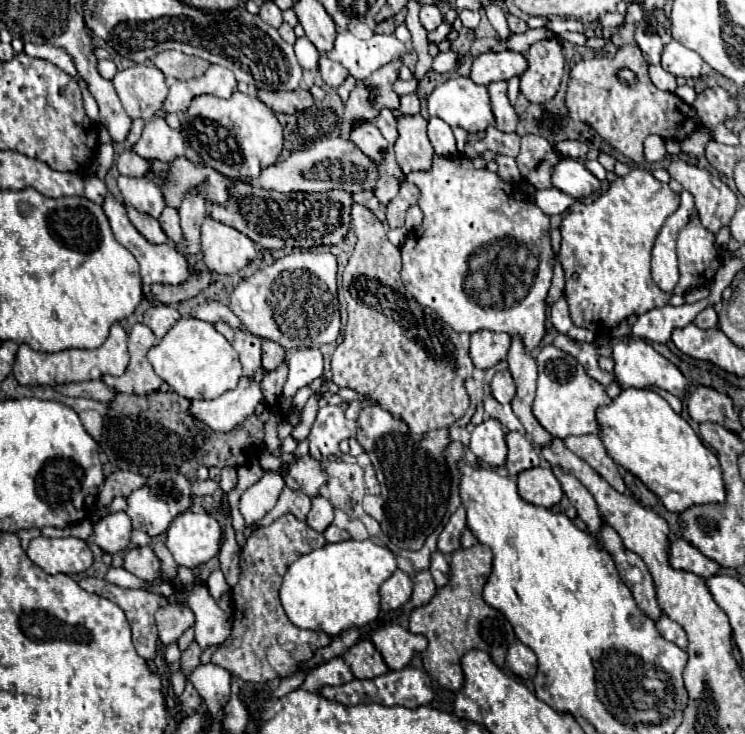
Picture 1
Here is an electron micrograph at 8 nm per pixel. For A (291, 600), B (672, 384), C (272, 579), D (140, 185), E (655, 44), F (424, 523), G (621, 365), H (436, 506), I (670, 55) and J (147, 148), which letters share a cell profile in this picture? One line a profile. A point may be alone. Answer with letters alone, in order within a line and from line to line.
A
B G
C
D
E
F H
I
J

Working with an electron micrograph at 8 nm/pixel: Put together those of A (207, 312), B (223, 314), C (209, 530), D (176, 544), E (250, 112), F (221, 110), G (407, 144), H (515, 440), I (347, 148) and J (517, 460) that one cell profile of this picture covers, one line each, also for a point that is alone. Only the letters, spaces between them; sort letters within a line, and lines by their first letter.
A B
C D
E F
G
H J
I

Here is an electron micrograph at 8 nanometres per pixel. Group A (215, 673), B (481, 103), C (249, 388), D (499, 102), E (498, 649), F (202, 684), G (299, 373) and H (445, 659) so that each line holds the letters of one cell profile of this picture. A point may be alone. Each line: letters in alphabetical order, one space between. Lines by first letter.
A F
B
C
D
E H
G

